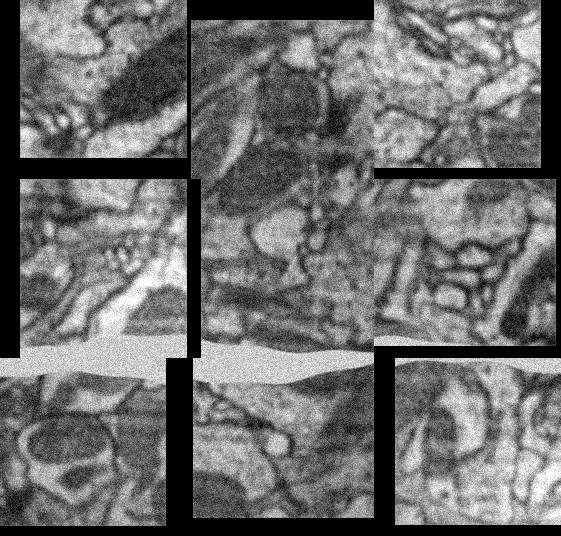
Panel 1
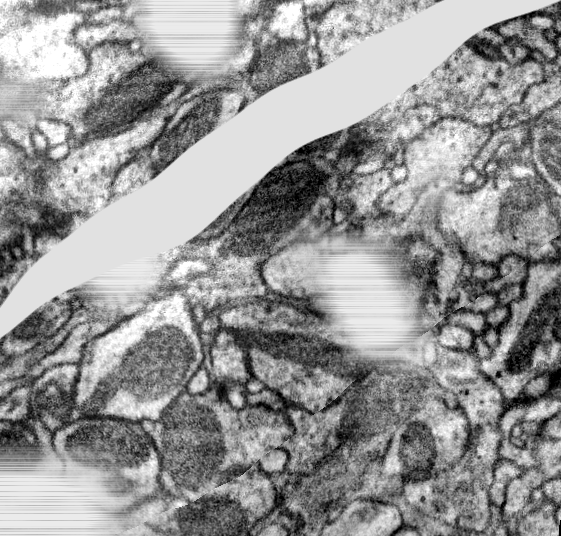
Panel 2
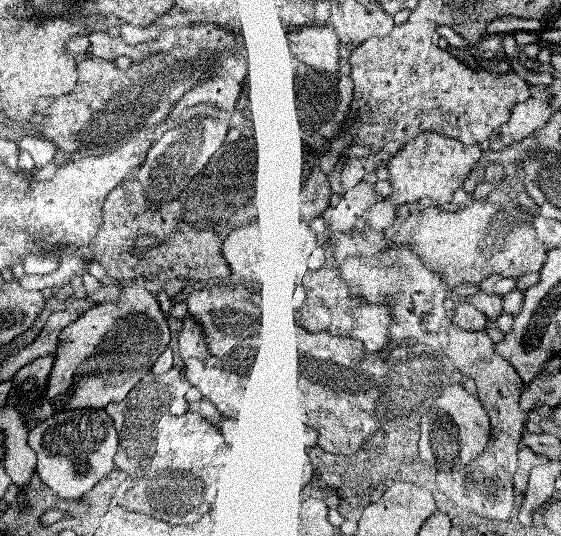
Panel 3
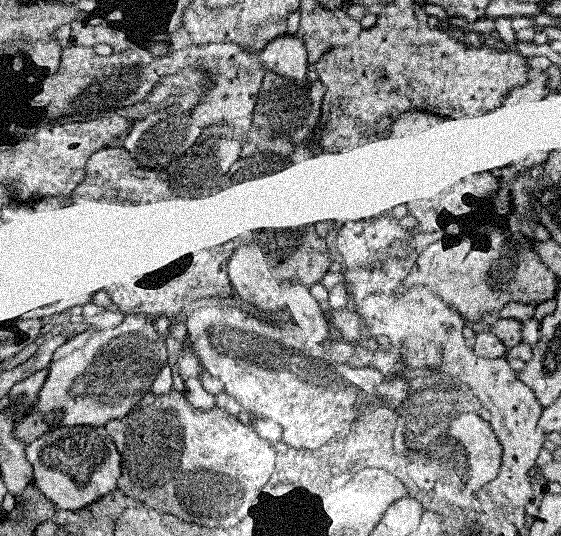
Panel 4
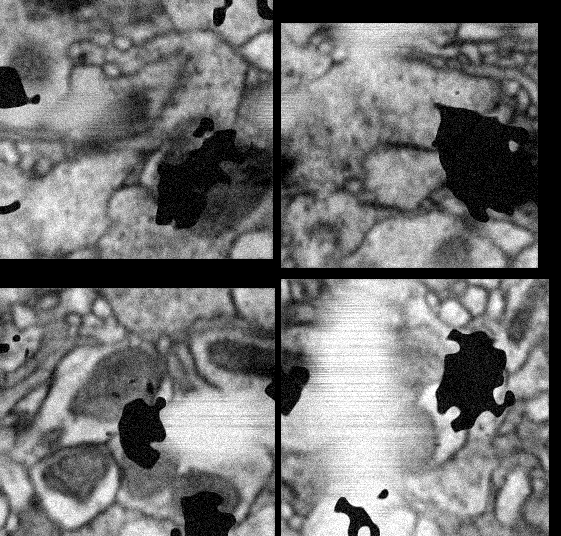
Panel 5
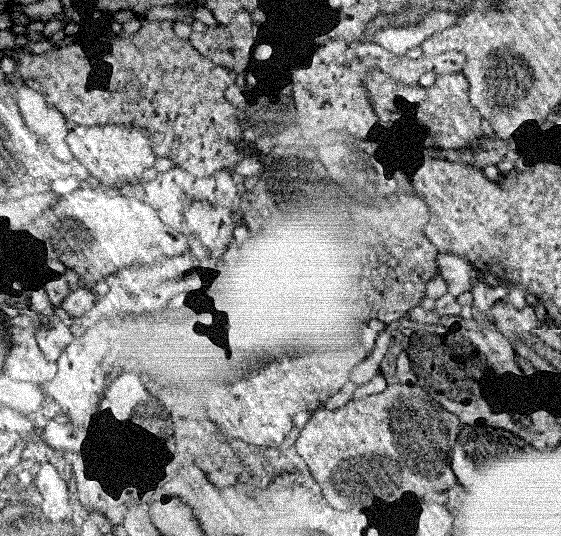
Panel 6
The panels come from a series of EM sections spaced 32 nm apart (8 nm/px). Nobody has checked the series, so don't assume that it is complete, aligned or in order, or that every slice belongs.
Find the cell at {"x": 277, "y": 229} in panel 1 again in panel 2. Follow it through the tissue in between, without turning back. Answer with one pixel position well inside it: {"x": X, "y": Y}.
{"x": 294, "y": 271}

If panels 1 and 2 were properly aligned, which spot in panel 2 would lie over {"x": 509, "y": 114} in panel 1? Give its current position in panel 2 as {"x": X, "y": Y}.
{"x": 560, "y": 115}

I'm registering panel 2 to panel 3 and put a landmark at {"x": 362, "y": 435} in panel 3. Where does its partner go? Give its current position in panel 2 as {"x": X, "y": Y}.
{"x": 328, "y": 452}

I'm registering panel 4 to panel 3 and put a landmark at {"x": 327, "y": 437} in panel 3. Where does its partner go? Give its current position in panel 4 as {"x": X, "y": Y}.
{"x": 295, "y": 432}

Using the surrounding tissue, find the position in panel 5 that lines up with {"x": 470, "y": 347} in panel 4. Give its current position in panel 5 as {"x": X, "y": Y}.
{"x": 435, "y": 314}

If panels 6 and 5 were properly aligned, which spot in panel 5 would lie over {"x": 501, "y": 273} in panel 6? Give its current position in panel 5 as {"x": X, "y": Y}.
{"x": 38, "y": 294}

